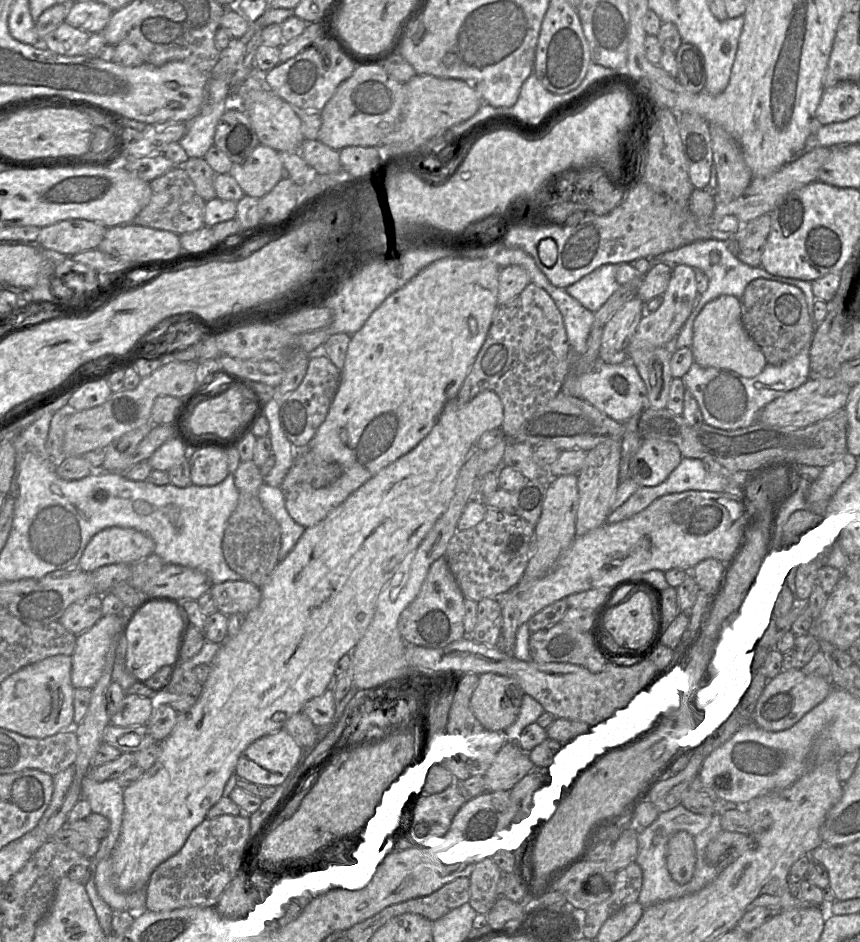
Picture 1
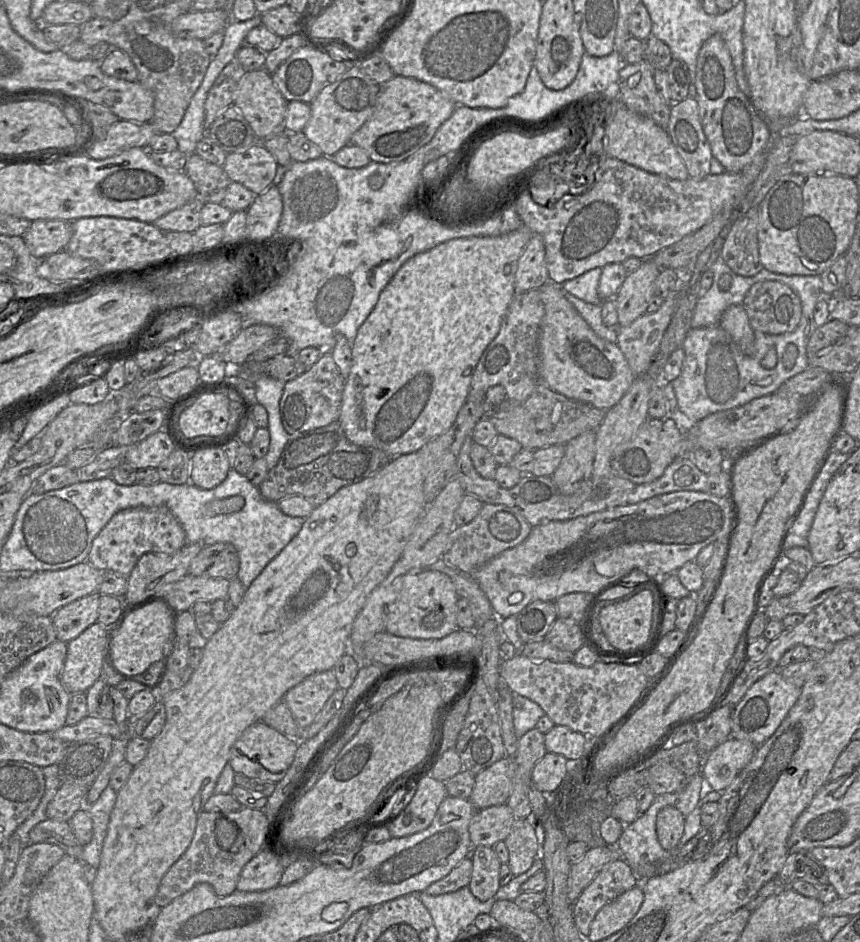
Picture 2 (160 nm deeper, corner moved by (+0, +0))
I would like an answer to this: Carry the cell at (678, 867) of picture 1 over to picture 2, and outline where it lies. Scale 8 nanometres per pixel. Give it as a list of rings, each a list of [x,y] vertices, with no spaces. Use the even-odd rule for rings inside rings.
[[[674,806],[662,808],[656,819],[659,843],[667,850],[674,850],[684,833],[686,817]]]

